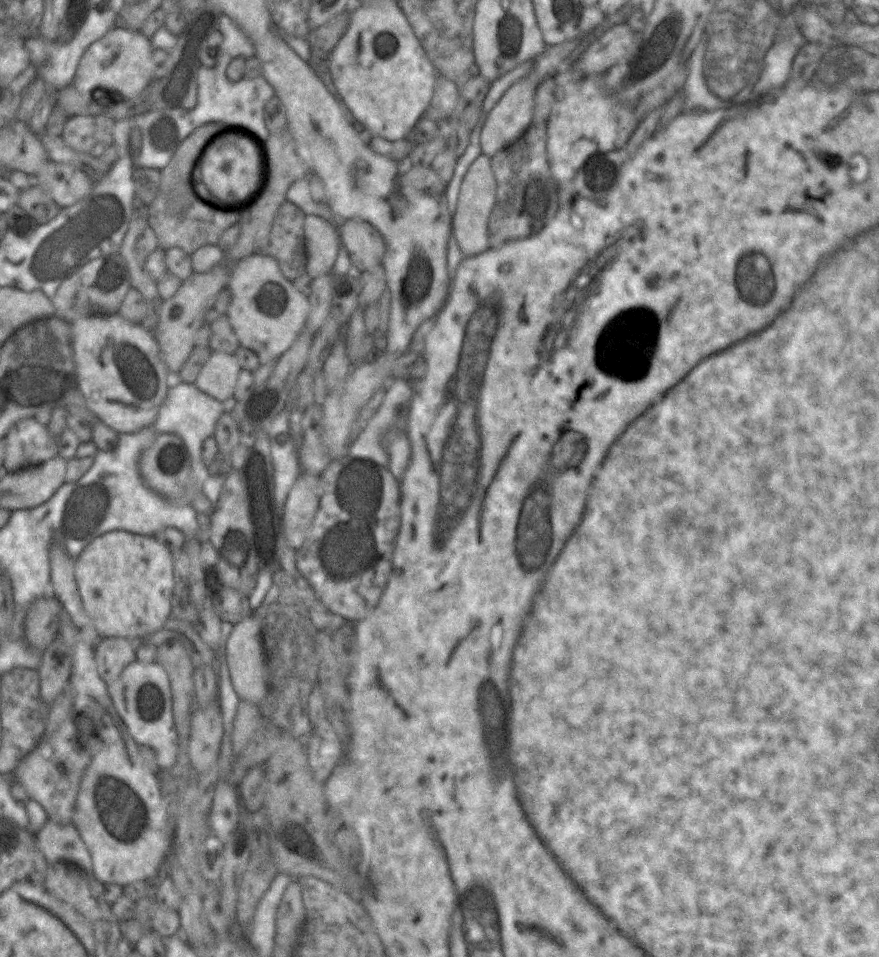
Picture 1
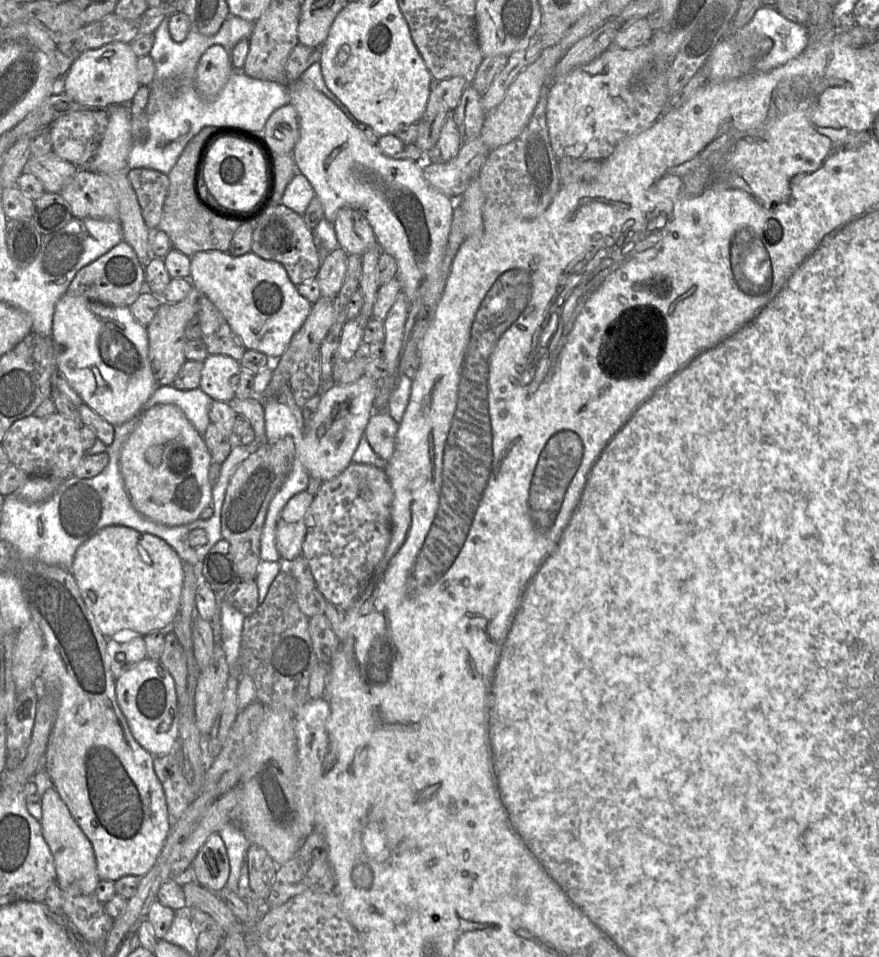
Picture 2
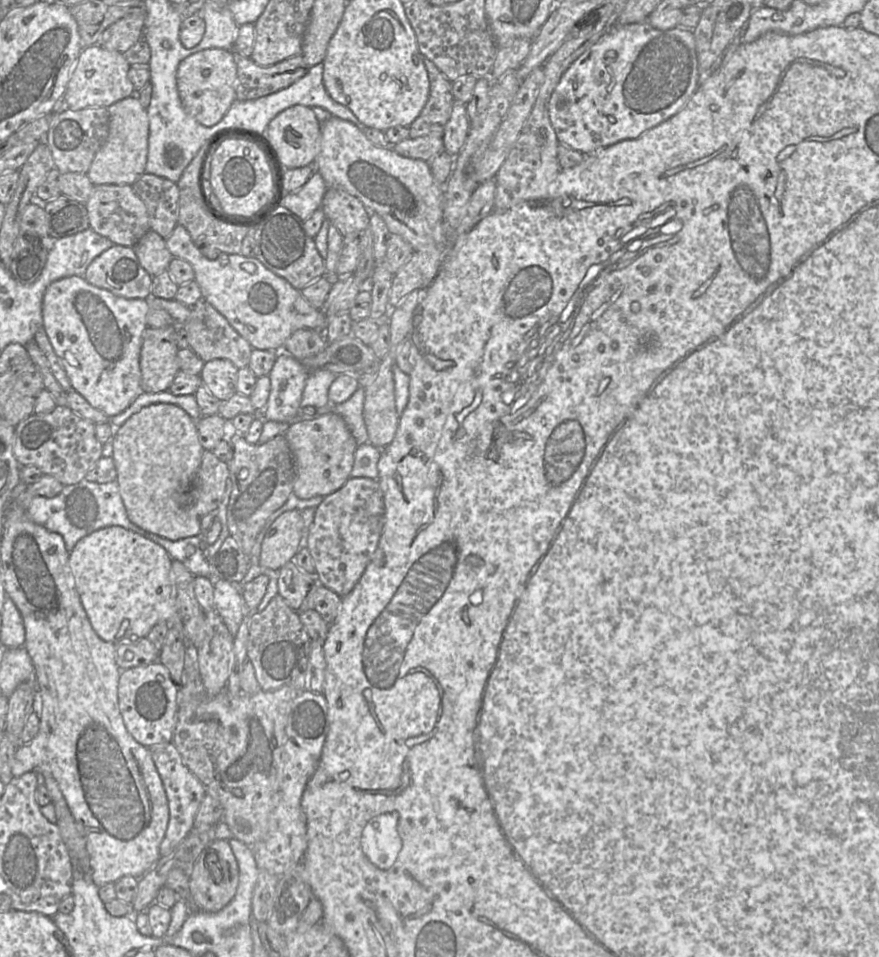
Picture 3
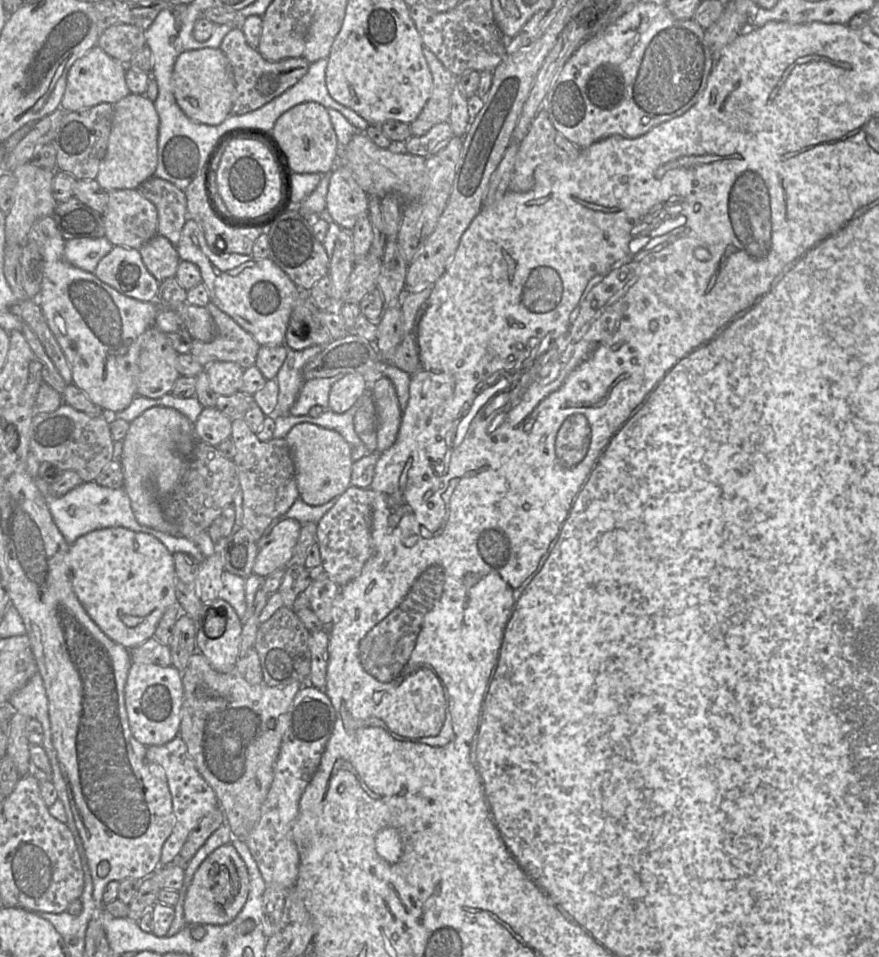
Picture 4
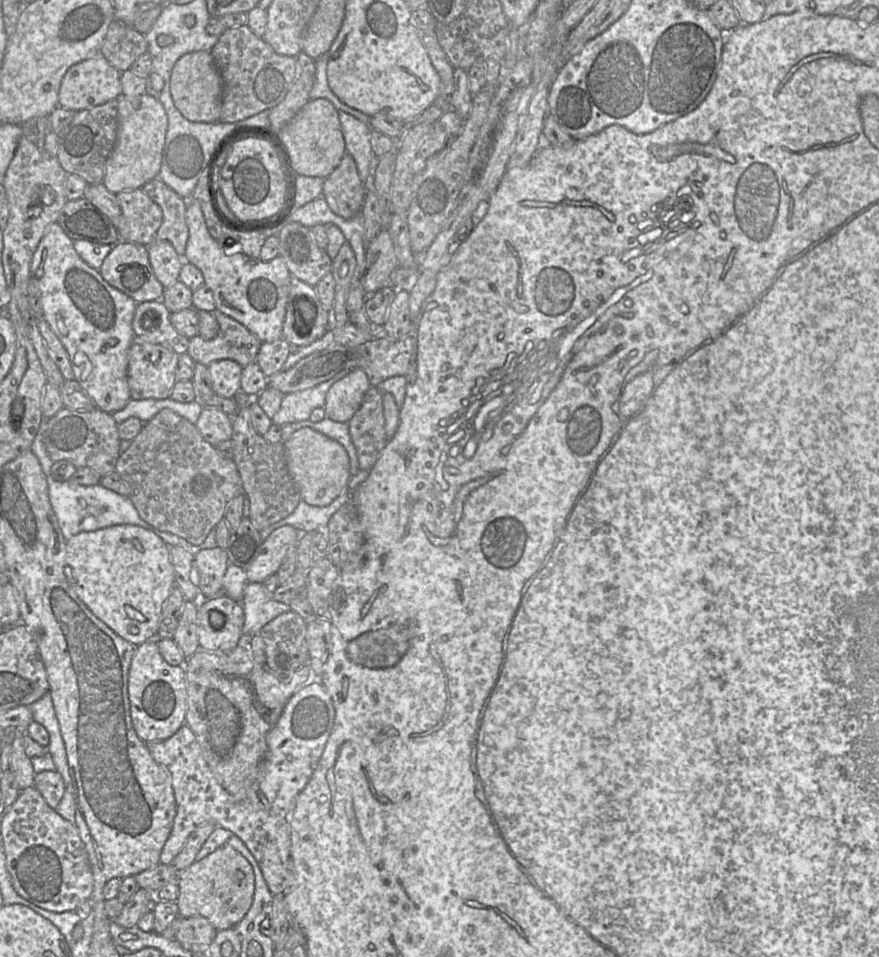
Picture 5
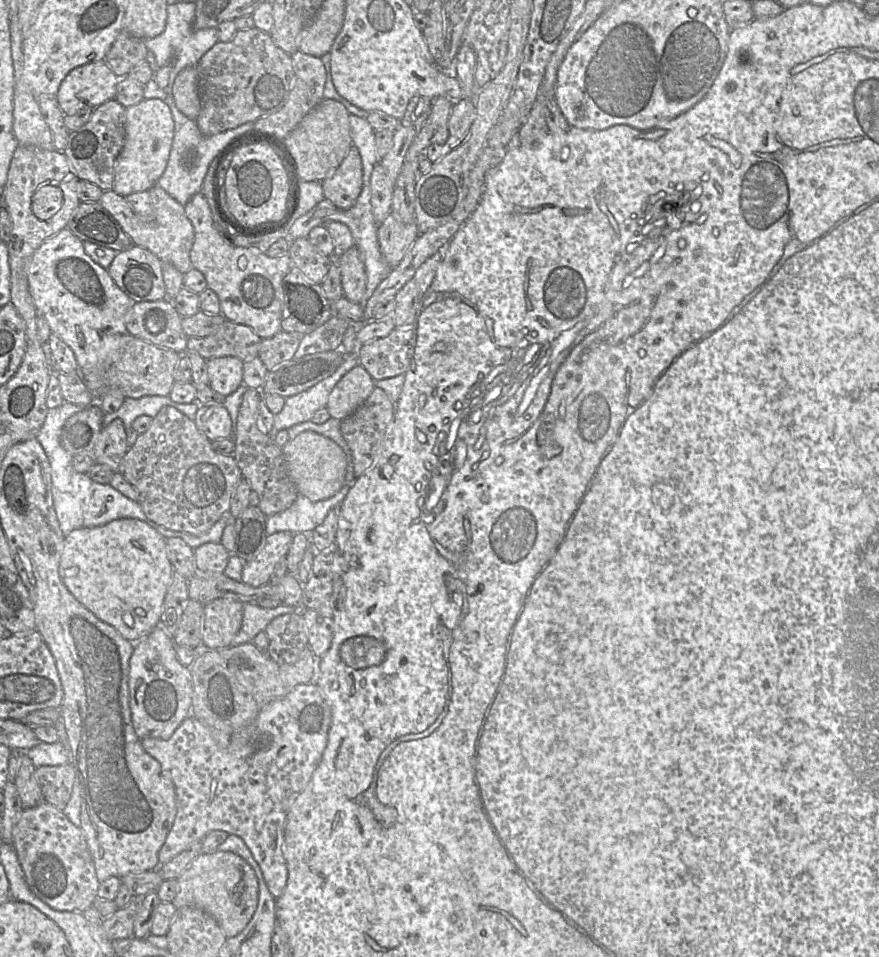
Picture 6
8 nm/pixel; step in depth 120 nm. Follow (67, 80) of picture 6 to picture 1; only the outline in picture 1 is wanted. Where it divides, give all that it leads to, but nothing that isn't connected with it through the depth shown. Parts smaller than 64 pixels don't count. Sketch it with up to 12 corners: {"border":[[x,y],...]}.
{"border":[[113,27],[83,54],[86,101],[132,99],[153,79],[151,39]]}

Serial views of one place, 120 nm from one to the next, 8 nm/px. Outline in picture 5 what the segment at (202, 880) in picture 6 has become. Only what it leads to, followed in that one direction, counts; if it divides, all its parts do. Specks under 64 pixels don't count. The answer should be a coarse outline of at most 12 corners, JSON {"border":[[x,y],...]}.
{"border":[[226,843],[182,871],[179,917],[219,931],[250,909],[255,876]]}

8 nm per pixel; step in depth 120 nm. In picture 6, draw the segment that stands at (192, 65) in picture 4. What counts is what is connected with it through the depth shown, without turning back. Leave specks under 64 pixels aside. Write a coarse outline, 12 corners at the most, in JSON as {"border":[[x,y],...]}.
{"border":[[196,66],[177,75],[176,107],[196,120],[201,108]]}

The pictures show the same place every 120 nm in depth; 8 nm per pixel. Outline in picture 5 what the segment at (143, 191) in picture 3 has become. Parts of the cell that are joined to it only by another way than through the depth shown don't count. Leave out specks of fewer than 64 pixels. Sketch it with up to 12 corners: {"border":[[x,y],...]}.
{"border":[[158,178],[141,189],[162,211],[155,240],[184,260],[187,200]]}

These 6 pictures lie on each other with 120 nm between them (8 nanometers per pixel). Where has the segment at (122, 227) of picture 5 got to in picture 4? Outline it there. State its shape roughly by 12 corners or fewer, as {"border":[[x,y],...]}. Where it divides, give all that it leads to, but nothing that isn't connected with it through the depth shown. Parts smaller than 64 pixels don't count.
{"border":[[138,189],[108,192],[102,216],[113,246],[140,249],[157,208]]}

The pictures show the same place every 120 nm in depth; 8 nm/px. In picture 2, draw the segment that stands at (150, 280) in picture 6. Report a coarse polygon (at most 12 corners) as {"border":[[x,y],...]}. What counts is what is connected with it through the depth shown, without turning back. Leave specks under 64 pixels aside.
{"border":[[121,241],[81,268],[66,293],[130,307],[145,266]]}

